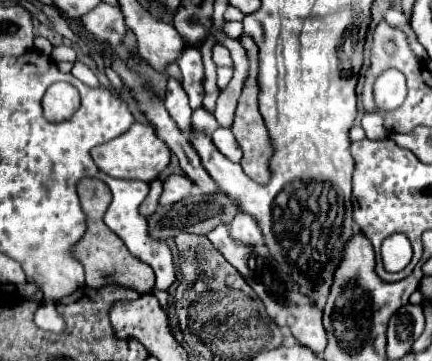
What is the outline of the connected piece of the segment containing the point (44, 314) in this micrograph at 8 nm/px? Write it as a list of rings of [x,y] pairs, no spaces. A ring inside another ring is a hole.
[[[40,304],[38,310],[34,312],[34,322],[38,328],[44,328],[44,330],[52,330],[52,332],[64,330],[64,320],[56,312],[54,304]]]

